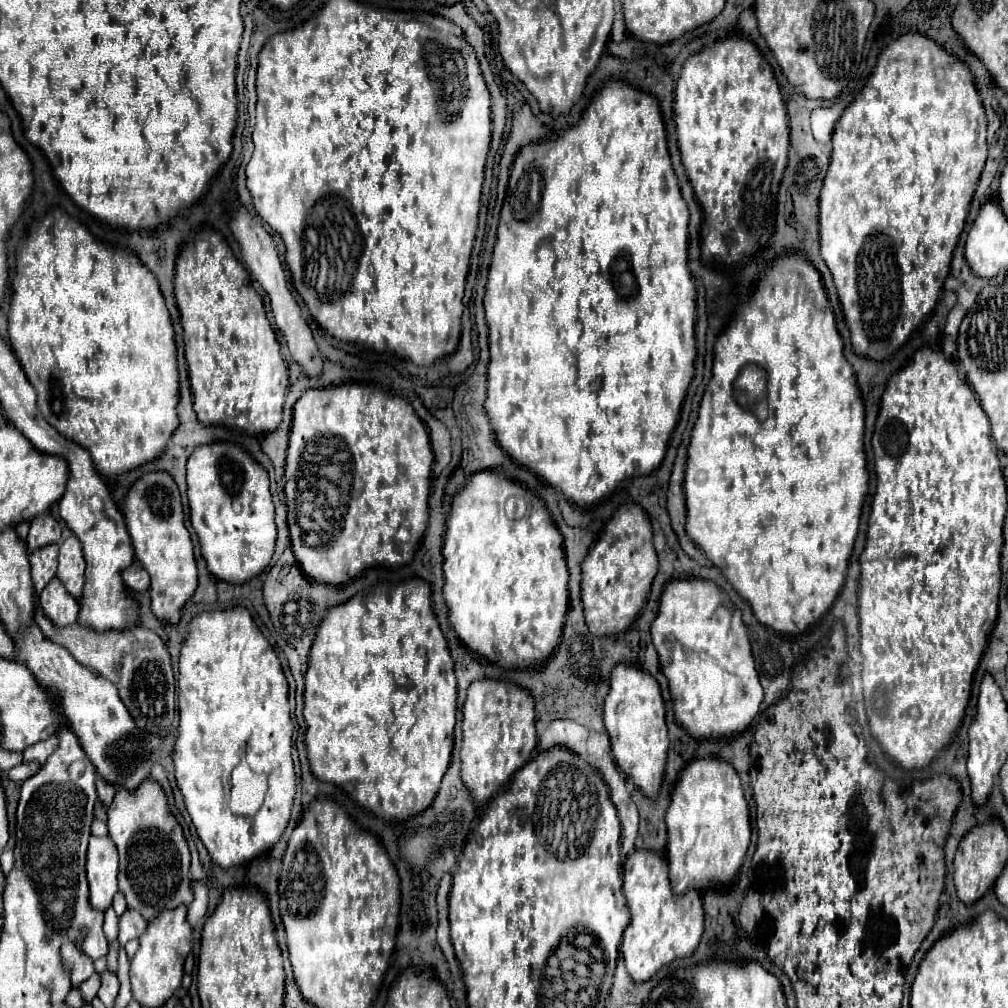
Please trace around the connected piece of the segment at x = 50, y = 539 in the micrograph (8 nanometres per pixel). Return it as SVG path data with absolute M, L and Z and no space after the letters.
M45 511L43 515L37 515L31 521L31 529L27 535L27 547L29 553L47 545L47 543L55 543L61 539L61 527L55 521L55 517L51 515L51 511Z

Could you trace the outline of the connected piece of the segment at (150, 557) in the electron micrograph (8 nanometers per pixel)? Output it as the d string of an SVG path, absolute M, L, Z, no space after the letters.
M167 471L143 473L127 491L121 513L135 549L135 557L151 575L151 609L161 621L177 623L181 607L197 587L197 565L191 535L183 523L183 505L177 483Z

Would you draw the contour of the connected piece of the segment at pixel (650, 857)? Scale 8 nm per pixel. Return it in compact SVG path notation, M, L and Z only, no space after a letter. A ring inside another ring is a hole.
M649 849L633 851L625 865L623 893L631 913L631 921L623 935L621 955L625 959L627 971L633 981L651 979L663 965L671 963L677 957L691 955L699 945L703 935L703 897L697 889L689 889L683 895L675 895L669 883L667 859Z

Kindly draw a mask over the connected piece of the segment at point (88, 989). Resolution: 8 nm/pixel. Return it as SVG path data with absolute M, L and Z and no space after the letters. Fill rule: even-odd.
M95 973L91 979L87 979L87 981L79 987L79 991L81 991L81 995L83 995L83 1001L85 1001L85 1003L91 1003L91 1001L95 999L97 989L99 989L99 973Z

